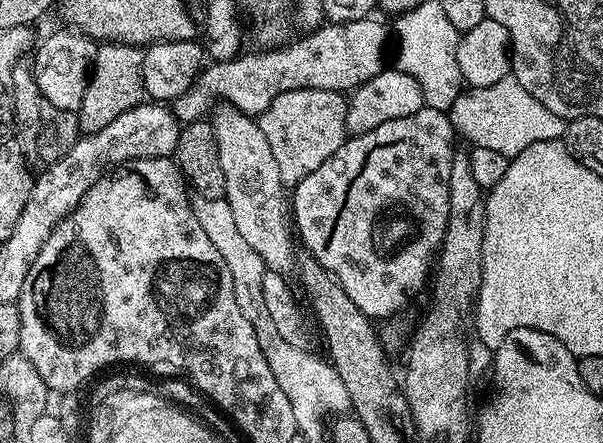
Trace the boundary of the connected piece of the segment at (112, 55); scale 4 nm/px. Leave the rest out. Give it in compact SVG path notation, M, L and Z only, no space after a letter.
M104 42L97 45L86 84L86 96L82 96L82 104L78 111L81 135L93 134L106 128L106 124L118 120L122 112L130 112L130 108L145 101L142 63L144 50L139 46L125 46L122 42Z

